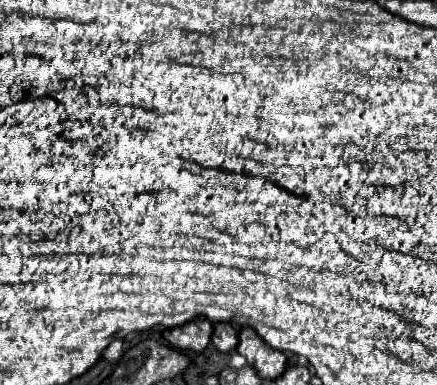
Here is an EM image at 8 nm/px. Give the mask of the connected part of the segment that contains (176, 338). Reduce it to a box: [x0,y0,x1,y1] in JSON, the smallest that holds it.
[164,317,212,351]

